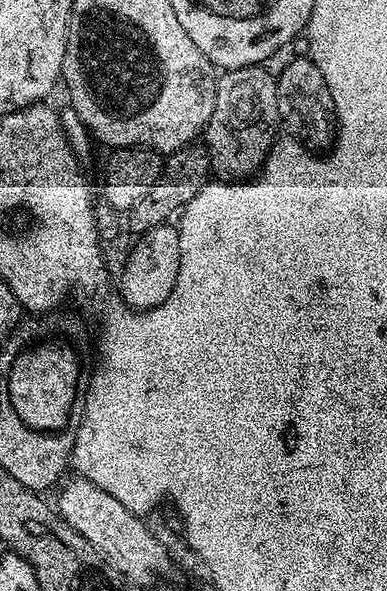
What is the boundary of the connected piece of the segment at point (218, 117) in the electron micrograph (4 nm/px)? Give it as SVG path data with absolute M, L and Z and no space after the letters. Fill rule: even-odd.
M264 64L248 65L238 69L226 69L218 76L215 111L211 111L211 119L205 125L203 134L203 144L209 153L209 168L214 178L222 181L244 181L252 178L264 165L273 142L279 136L277 125L279 129L282 119L277 102L277 78L265 68Z

